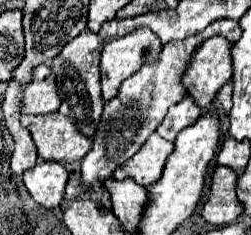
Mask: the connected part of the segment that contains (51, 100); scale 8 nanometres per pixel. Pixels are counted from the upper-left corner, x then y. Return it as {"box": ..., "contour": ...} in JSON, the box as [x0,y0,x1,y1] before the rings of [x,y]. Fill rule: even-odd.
{"box":[20,65,60,115],"contour":[[[38,65],[34,69],[32,83],[24,89],[24,101],[20,111],[32,115],[46,115],[54,113],[60,107],[60,97],[56,91],[56,75],[52,73],[50,65]]]}

